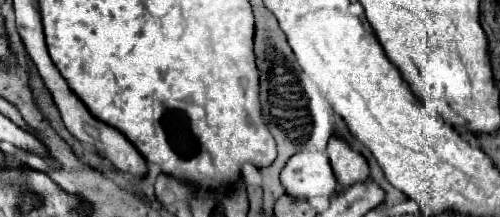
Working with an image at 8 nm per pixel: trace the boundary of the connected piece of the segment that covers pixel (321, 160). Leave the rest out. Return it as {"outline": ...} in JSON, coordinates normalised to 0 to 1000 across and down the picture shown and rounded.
{"outline":[[[616,691],[588,710],[572,747],[560,829],[580,903],[600,903],[600,912],[660,903],[676,857],[656,710],[616,700]]]}

